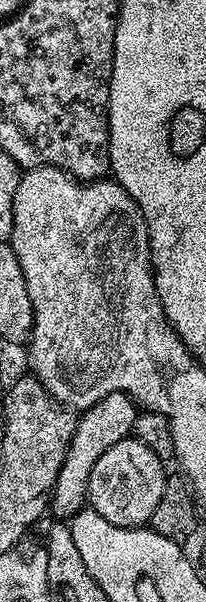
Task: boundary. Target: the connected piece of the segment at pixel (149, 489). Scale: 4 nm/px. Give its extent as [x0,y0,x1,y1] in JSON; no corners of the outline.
[87,438,167,528]

